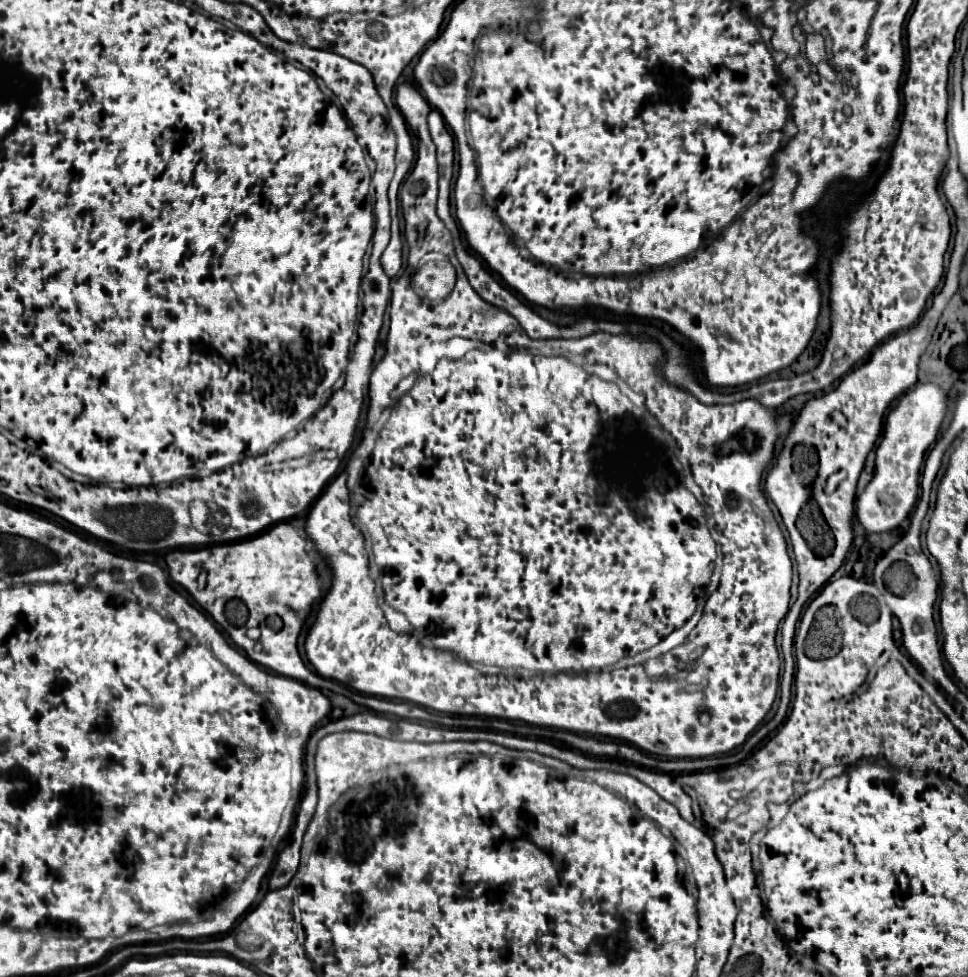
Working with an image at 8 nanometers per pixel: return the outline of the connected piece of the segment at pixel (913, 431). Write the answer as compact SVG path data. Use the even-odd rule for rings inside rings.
M926 383L908 391L888 413L882 441L876 447L874 477L856 503L856 519L866 531L880 533L896 529L916 507L924 453L936 441L946 409L946 395L942 387L936 383Z

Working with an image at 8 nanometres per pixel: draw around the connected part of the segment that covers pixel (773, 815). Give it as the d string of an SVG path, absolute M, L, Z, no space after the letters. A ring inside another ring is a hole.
M788 803L783 804L773 804L769 805L770 810L770 825L776 826L782 819L784 815L788 812Z

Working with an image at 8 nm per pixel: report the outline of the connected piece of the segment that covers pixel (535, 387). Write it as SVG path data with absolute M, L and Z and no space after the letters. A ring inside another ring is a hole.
M400 83L400 85L398 85L398 87L396 87L396 105L398 105L398 109L400 109L400 111L402 111L402 115L404 115L404 119L406 119L406 123L408 123L408 127L410 127L410 131L412 131L412 133L416 133L416 141L418 141L418 153L416 153L416 163L414 163L414 169L412 169L412 173L410 173L410 175L408 175L408 177L406 177L406 179L404 179L404 183L402 183L402 187L400 187L400 203L402 203L402 215L404 215L404 237L406 237L406 243L408 243L408 269L412 269L412 267L416 267L416 263L418 263L418 259L420 259L420 257L422 257L422 255L424 255L424 253L430 253L430 251L440 251L440 253L444 253L444 255L446 255L446 257L448 257L448 259L450 259L450 261L452 261L452 265L454 265L454 267L456 267L456 273L458 273L458 281L456 281L456 287L454 287L454 297L450 297L450 321L460 321L460 329L462 329L462 321L464 321L464 327L468 327L468 329L478 329L478 331L476 331L476 333L478 333L478 335L476 335L476 339L468 339L468 341L478 341L478 343L480 343L480 345L493 345L493 344L494 344L494 341L496 341L496 339L498 339L498 340L497 340L497 343L496 343L496 344L495 344L495 346L493 346L493 347L491 347L491 348L488 348L488 349L472 349L472 351L468 351L468 353L466 353L466 355L464 355L464 357L462 357L462 359L458 359L458 361L450 361L450 359L440 359L440 361L438 361L438 365L436 365L436 367L434 367L434 371L432 371L432 373L426 373L426 375L418 375L418 377L416 377L416 383L414 383L414 389L412 389L412 391L410 391L410 393L406 393L406 395L404 395L404 397L400 397L400 399L398 399L398 401L396 401L396 405L394 405L394 407L392 407L392 411L390 411L390 407L391 407L391 405L392 405L392 403L393 403L393 401L392 401L392 399L391 399L391 393L392 393L392 391L394 391L394 387L396 387L396 385L398 385L398 381L400 381L400 379L402 379L402 377L406 377L406 375L408 375L408 373L412 373L412 369L414 369L414 365L416 365L416 351L418 351L418 345L420 345L420 343L422 343L422 339L424 339L424 337L426 337L426 329L428 329L428 327L432 327L432 325L438 325L438 324L448 324L448 297L447 297L447 299L445 299L445 300L444 300L444 301L443 301L443 302L442 302L442 305L437 305L437 307L438 307L438 309L440 309L440 319L439 319L439 318L438 318L438 319L437 319L437 321L436 321L436 323L434 323L434 321L432 321L432 323L430 323L430 321L424 321L424 317L426 317L426 315L422 315L422 313L426 313L426 307L392 307L392 305L390 305L390 331L388 331L388 339L386 339L386 353L384 353L384 357L382 357L382 359L380 359L380 363L378 363L378 365L376 365L376 367L374 367L374 371L372 371L372 377L370 377L370 389L368 389L368 394L369 394L369 398L370 398L370 403L369 403L369 410L368 410L368 413L367 413L367 423L366 423L366 428L365 428L365 430L364 430L364 432L363 432L363 436L362 436L362 439L364 439L364 447L360 447L360 452L361 452L361 451L362 451L362 450L363 450L363 449L365 449L365 447L366 447L366 449L368 449L368 446L369 446L369 447L370 447L370 448L369 448L369 449L370 449L370 450L369 450L369 451L371 451L371 452L372 452L372 455L370 455L370 457L368 457L368 463L366 463L366 467L364 467L364 479L366 479L366 485L368 485L368 487L366 487L366 489L360 489L360 495L362 495L362 499L364 499L364 501L362 501L362 503L360 503L360 505L358 505L358 507L356 507L356 523L358 523L358 526L356 526L356 525L352 525L352 523L350 523L350 507L348 507L348 489L346 489L346 479L348 479L348 475L342 475L342 480L341 480L341 479L338 479L338 480L337 480L337 481L336 481L336 479L334 479L334 481L330 481L330 485L328 485L328 487L326 487L326 489L324 489L324 491L322 491L322 495L320 495L320 497L318 497L318 501L316 501L316 503L314 503L314 507L312 507L312 509L310 509L310 513L308 513L308 519L306 519L306 525L304 525L304 533L306 533L306 537L308 537L308 539L310 539L310 541L312 541L312 545L314 545L314 549L316 549L316 551L318 551L318 553L320 553L320 555L322 555L322 557L324 557L324 561L326 561L326 563L328 563L328 567L330 567L330 573L332 573L332 583L330 583L330 589L328 589L328 593L326 593L326 595L324 595L324 599L322 599L322 601L320 601L320 607L318 607L318 613L316 613L316 619L314 619L314 623L312 623L312 625L310 625L310 629L308 629L308 635L306 635L306 639L304 639L304 649L306 649L306 657L308 657L308 661L310 661L310 663L312 663L312 665L314 665L314 669L316 669L316 671L318 671L318 673L320 673L320 675L322 675L322 677L328 677L328 679L336 679L336 681L340 681L340 683L344 683L344 685L348 685L348 687L352 687L352 689L356 689L356 691L360 691L360 693L368 693L368 695L378 695L378 697L386 697L386 699L400 699L400 701L410 701L410 703L416 703L416 705L420 705L420 707L430 707L430 709L434 709L434 711L440 711L440 713L450 713L450 715L478 715L478 717L496 717L496 719L516 719L516 721L526 721L526 723L530 723L530 725L538 725L538 727L550 727L550 729L562 729L562 731L570 731L570 733L578 733L578 735L588 735L588 737L610 737L610 739L620 739L620 741L624 741L624 743L630 743L630 745L636 745L636 747L638 747L638 749L642 749L642 751L646 751L646 753L652 753L652 755L660 755L660 757L670 757L670 759L696 759L696 757L710 757L710 755L716 755L716 753L726 753L726 751L730 751L730 749L734 749L734 747L738 747L738 745L742 745L742 743L744 743L744 741L746 741L746 737L748 737L748 735L750 735L750 733L752 733L752 731L754 731L754 729L756 729L756 727L758 727L758 725L760 725L760 723L762 723L762 721L764 721L764 717L766 717L766 713L768 713L768 711L770 711L770 707L772 707L772 703L774 703L774 699L776 699L776 691L778 691L778 673L780 673L780 657L778 657L778 649L776 649L776 641L774 641L774 637L776 637L776 631L778 631L778 623L780 623L780 621L782 621L782 617L784 617L784 615L786 615L786 611L788 611L788 605L790 605L790 583L792 583L792 561L790 561L790 557L788 557L788 551L786 551L786 541L784 541L784 535L782 535L782 531L780 531L780 527L778 527L778 523L776 523L776 519L774 519L774 515L772 515L772 511L770 511L770 507L768 507L768 501L766 501L766 495L764 495L764 491L762 491L762 487L760 487L760 481L762 481L762 473L764 473L764 471L766 471L766 469L768 469L768 465L770 465L770 461L772 461L772 457L774 457L774 445L776 445L776 441L778 441L778 423L776 423L776 415L778 415L778 413L776 413L776 409L768 409L768 407L764 407L764 405L762 405L762 403L758 403L758 399L744 399L744 401L738 401L738 403L732 403L732 405L704 405L704 403L700 403L700 401L698 401L698 399L696 399L696 397L694 397L694 395L692 395L692 393L690 393L690 391L684 391L684 389L680 389L680 387L676 387L676 385L672 385L672 383L668 383L668 381L666 381L666 379L664 379L664 375L662 375L662 371L660 371L660 367L662 367L662 363L664 363L664 361L666 361L666 359L664 359L664 349L662 349L662 345L660 345L660 343L658 343L658 341L656 341L656 339L652 339L652 337L648 337L648 335L640 335L640 337L634 337L634 335L630 335L630 333L626 333L626 335L610 335L610 333L602 333L602 331L596 331L596 333L592 333L592 335L586 335L586 337L580 337L580 338L579 338L579 339L550 339L550 340L534 340L534 339L530 339L530 337L528 337L528 335L526 335L526 333L524 333L524 331L522 331L522 327L520 327L520 323L518 323L518 321L516 321L516 319L514 319L514 317L512 317L512 315L510 315L510 313L508 313L508 311L504 311L504 309L500 309L500 307L496 307L496 305L492 305L492 303L488 303L488 301L484 301L484 299L482 299L482 297L480 297L480 295L478 295L478 293L476 293L476 291L474 291L474 289L472 289L472 285L470 285L470 283L468 283L468 279L466 279L466 275L464 275L464 271L462 271L462 267L460 267L460 263L458 263L458 261L456 261L456 257L454 257L454 247L452 247L452 235L450 235L450 231L448 231L448 229L446 229L446 227L444 227L444 223L442 223L442 221L440 221L440 219L438 219L438 215L436 215L436 195L438 195L438 163L436 163L436 147L434 147L434 143L432 143L432 139L430 139L430 135L428 135L428 125L426 125L426 117L428 117L428 113L430 113L430 105L428 105L428 101L426 101L426 99L424 99L424 97L422 97L422 95L420 95L420 91L418 91L418 89L416 89L416 87L414 87L414 85L412 85L412 83ZM480 303L484 303L484 307L488 307L488 311L484 311L484 315L480 315ZM652 416L654 416L654 417L655 417L655 418L656 418L656 419L657 419L657 420L658 420L658 422L659 422L659 424L660 424L660 426L661 426L661 428L662 428L662 429L663 429L663 428L664 428L664 429L666 429L666 431L667 431L667 432L669 432L669 433L672 433L672 437L674 437L674 440L675 440L675 441L676 441L676 443L678 443L678 447L679 447L679 448L674 448L674 450L672 450L672 451L674 451L674 453L675 453L675 456L676 456L676 457L677 457L677 458L678 458L678 459L690 459L690 467L692 467L692 473L694 473L694 475L696 475L696 483L698 483L698 485L700 485L700 489L702 489L702 492L703 492L703 495L704 495L704 503L705 503L705 504L704 504L704 505L705 505L705 506L706 506L706 507L705 507L705 509L704 509L704 505L702 505L702 503L700 503L700 501L698 501L698 499L696 499L696 497L694 497L694 495L692 495L692 493L690 493L690 491L688 491L688 489L686 489L686 487L684 487L684 483L682 483L682 469L680 469L680 463L678 463L678 459L674 459L674 457L672 457L672 453L668 453L668 451L666 451L666 447L664 447L664 445L660 445L660 443L658 443L658 441L656 441L656 439L654 439L654 437L650 437L650 435L648 435L648 433L649 433L649 434L651 434L651 427L652 427ZM709 517L710 517L710 518L713 518L713 520L714 520L714 521L715 521L715 522L716 522L716 526L715 526L715 527L716 527L716 531L715 531L715 532L714 532L714 533L713 533L713 532L712 532L712 530L710 530L710 528L709 528L709 527L708 527L708 526L707 526L707 520L708 520L708 519L709 519ZM358 527L364 527L364 529L366 529L366 535L368 535L368 539L370 539L370 541L372 541L372 555L374 555L374 563L376 563L376 565L378 565L378 569L380 569L380 571L382 571L382 575L384 575L384 577L382 577L382 587L384 587L384 603L386 603L386 605L390 605L390 607L392 607L392 609L396 609L396 611L400 611L400 613L404 613L404 615L406 615L406 619L408 619L408 623L410 623L410 632L411 632L411 633L412 633L412 634L413 634L413 635L417 635L417 634L418 634L418 635L417 635L417 636L416 636L416 638L417 638L417 639L418 639L418 641L419 641L419 642L420 642L420 643L421 643L421 644L422 644L422 645L423 645L423 647L422 647L422 645L420 645L420 643L418 643L418 641L416 641L416 639L414 639L414 637L408 637L408 635L404 635L404 633L396 633L396 631L390 631L390 627L388 627L388 623L386 623L386 617L384 617L384 613L382 613L382 607L380 607L380 603L382 603L382 597L380 597L380 595L378 595L378 591L376 591L376 585L374 585L374 581L372 581L372 579L370 579L370 575L368 575L368 555L366 555L366 551L364 551L364 537L362 537L362 535L360 535L360 531L358 531ZM707 592L708 592L708 594L711 594L711 593L712 593L712 595L710 595L710 599L708 599L708 601L706 601L706 605L704 605L704 615L703 615L703 601L702 601L702 599L700 599L700 597L702 597L702 595L704 595L704 594L705 594L705 593L707 593ZM688 619L698 619L698 623L696 623L696 625L694 625L694 627L692 627L692 629L690 629L690 633L688 633L688 643L686 643L686 645L679 645L679 646L678 646L678 647L675 647L675 648L674 648L674 649L672 649L672 651L668 651L668 653L664 653L664 655L662 655L662 657L654 657L654 659L648 659L648 661L644 661L644 663L636 663L636 665L626 665L626 663L624 663L624 665L618 665L618 661L620 661L620 659L623 659L623 661L628 661L628 659L632 659L632 657L636 657L636 653L640 653L640 651L646 651L646 649L650 649L650 647L654 647L654 645L658 645L658 641L662 641L662 639L664 639L664 637L666 637L666 635L670 635L670 633L672 633L672 631L676 631L676 629L678 629L678 627L682 627L682 625L684 625L684 623L686 623L686 621L688 621ZM691 655L698 655L698 657L696 657L696 659L694 659L694 661L692 661L692 663L691 663L691 660L689 660L689 659L690 659L690 656L691 656ZM466 661L468 661L468 662L469 662L469 664L470 664L470 665L471 665L471 666L473 666L473 667L475 667L475 668L476 668L476 669L477 669L477 670L479 670L479 671L480 671L480 672L481 672L481 673L483 673L483 674L486 674L486 675L498 675L498 674L501 674L501 675L500 675L500 677L486 677L486 675L480 675L480 673L478 673L478 671L476 671L476 669L472 669L472 667L470 667L470 665L468 665L468 663L466 663ZM654 661L660 661L660 669L662 669L662 675L663 675L663 674L664 674L664 677L650 677L650 673L648 673L648 669L644 669L644 667L642 667L642 665L646 665L646 663L654 663ZM689 663L690 663L690 666L692 666L692 665L694 665L694 669L690 669L690 673L688 673L688 677L686 677L686 679L672 679L672 676L673 676L673 675L675 675L675 674L676 674L676 673L677 673L677 671L683 671L683 670L689 670L689 668L690 668L690 666L689 666ZM502 675L505 675L505 676L506 676L506 677L509 677L509 678L521 678L521 679L524 679L524 680L530 680L530 679L532 679L532 678L534 678L534 677L537 677L537 676L540 676L540 675L548 675L548 676L552 676L552 675L554 675L554 677L542 677L542 679L534 679L534 681L520 681L520 679L504 679L504 677L502 677Z

